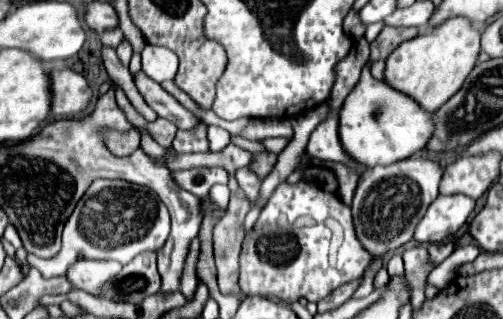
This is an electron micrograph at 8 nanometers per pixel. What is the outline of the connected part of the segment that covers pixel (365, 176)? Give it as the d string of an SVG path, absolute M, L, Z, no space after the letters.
M410 157L388 167L372 167L362 173L352 203L352 217L356 235L370 255L380 257L412 239L418 221L424 217L428 205L438 197L442 173L440 163L424 157Z

